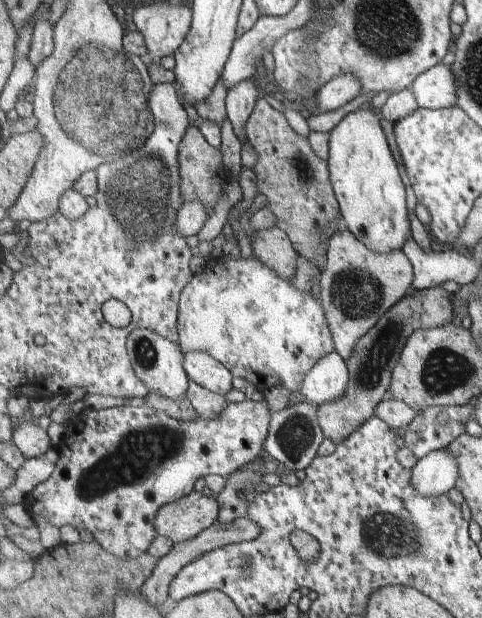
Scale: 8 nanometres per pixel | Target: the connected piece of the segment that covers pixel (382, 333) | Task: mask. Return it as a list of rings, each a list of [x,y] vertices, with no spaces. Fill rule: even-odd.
[[[437,286],[411,291],[396,302],[357,343],[354,353],[347,359],[350,381],[346,393],[339,400],[323,403],[319,407],[319,420],[326,438],[341,444],[375,415],[377,405],[391,386],[393,370],[397,369],[408,338],[415,331],[437,328],[452,321],[454,315],[451,295]]]

